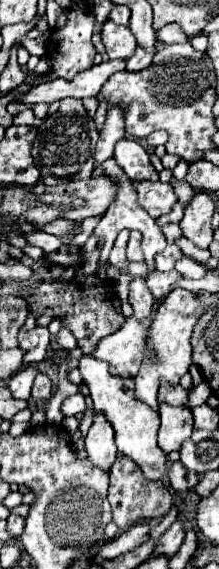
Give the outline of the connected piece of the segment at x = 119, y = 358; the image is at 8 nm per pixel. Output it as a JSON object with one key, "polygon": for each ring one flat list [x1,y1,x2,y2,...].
{"polygon":[[134,314,128,316,120,330,98,342,94,356,106,360,114,374,126,378,138,374,138,362,142,360,142,338,150,328,150,320,152,314,144,320,138,320]]}

